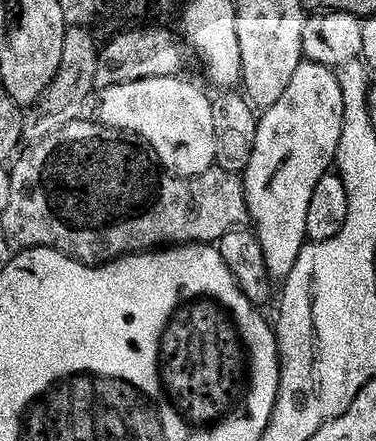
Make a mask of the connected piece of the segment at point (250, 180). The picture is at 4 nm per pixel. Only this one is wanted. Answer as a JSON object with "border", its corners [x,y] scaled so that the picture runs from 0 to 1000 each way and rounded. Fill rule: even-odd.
{"border":[[[811,136],[793,161],[782,161],[782,179],[771,179],[750,224],[739,224],[729,243],[689,259],[676,342],[665,351],[665,370],[646,388],[644,408],[665,510],[697,560],[707,615],[726,639],[753,642],[766,635],[771,615],[782,615],[782,596],[793,596],[793,578],[819,546],[814,485],[824,478],[824,451],[835,451],[846,415],[856,415],[862,399],[894,372],[912,286],[915,227],[902,172],[864,147],[838,147],[824,136]]]}

